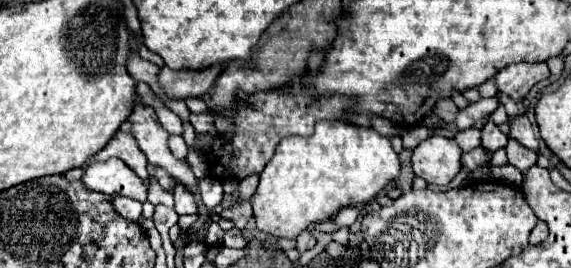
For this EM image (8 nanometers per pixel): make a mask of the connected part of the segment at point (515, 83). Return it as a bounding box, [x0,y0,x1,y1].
[496,63,550,101]

